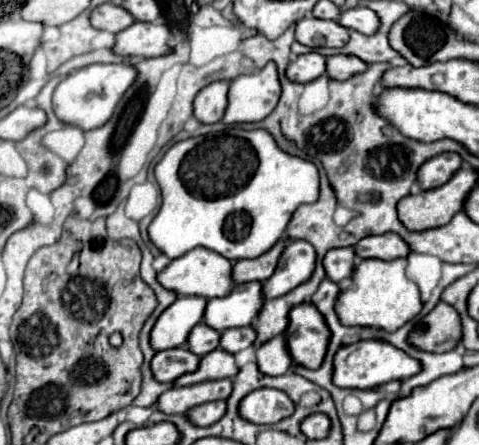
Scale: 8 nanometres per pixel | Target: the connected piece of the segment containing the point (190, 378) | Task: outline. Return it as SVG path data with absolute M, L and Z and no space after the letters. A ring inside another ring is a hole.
M217 348L201 358L201 364L195 372L181 376L175 384L177 386L189 386L199 384L205 380L217 380L217 378L233 378L237 374L235 356L231 352L225 352L223 348Z

